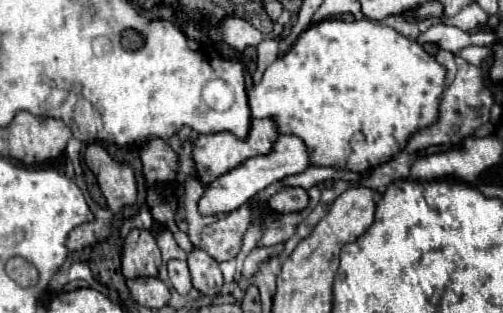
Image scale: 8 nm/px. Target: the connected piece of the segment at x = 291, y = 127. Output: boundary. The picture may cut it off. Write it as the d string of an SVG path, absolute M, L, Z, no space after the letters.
M329 18L329 20L321 20L317 24L311 24L293 44L293 48L277 58L263 74L263 80L259 84L255 84L253 88L247 90L249 94L249 106L251 106L251 114L253 118L273 118L277 132L279 134L293 134L297 138L303 140L307 154L311 156L311 164L313 166L331 166L335 170L349 170L349 172L365 172L367 168L373 166L381 166L385 162L389 162L395 154L399 154L407 140L417 132L423 130L431 124L435 124L439 120L439 102L445 90L445 68L437 62L435 56L431 56L429 52L425 52L425 48L421 44L417 44L415 40L399 34L397 30L389 28L389 26L381 26L381 22L369 20L369 18L361 18L361 20L353 20L353 22L345 22L345 20L337 20L337 18Z

